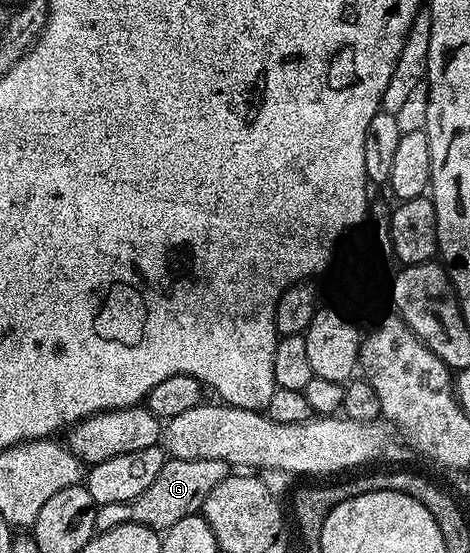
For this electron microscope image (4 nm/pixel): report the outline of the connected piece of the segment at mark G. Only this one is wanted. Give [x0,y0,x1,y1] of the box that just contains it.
[96,460,230,532]

